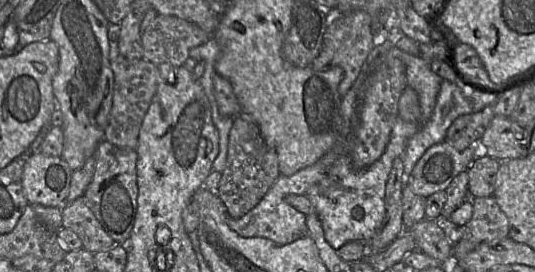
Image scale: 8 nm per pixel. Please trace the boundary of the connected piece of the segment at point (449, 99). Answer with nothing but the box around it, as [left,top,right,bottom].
[399,79,473,176]

